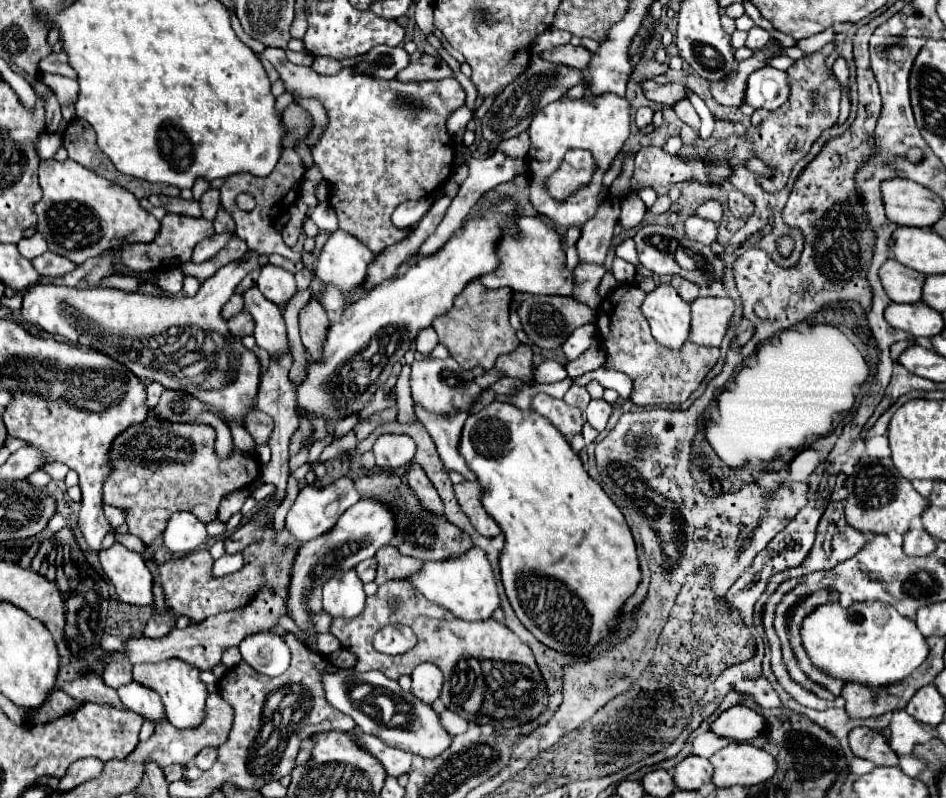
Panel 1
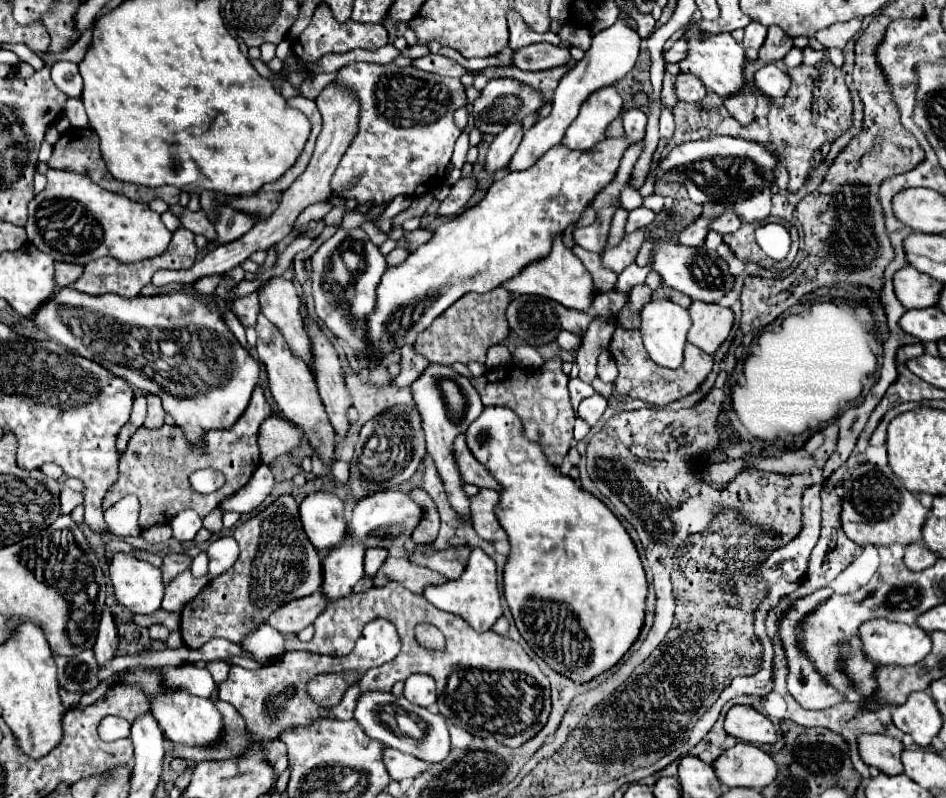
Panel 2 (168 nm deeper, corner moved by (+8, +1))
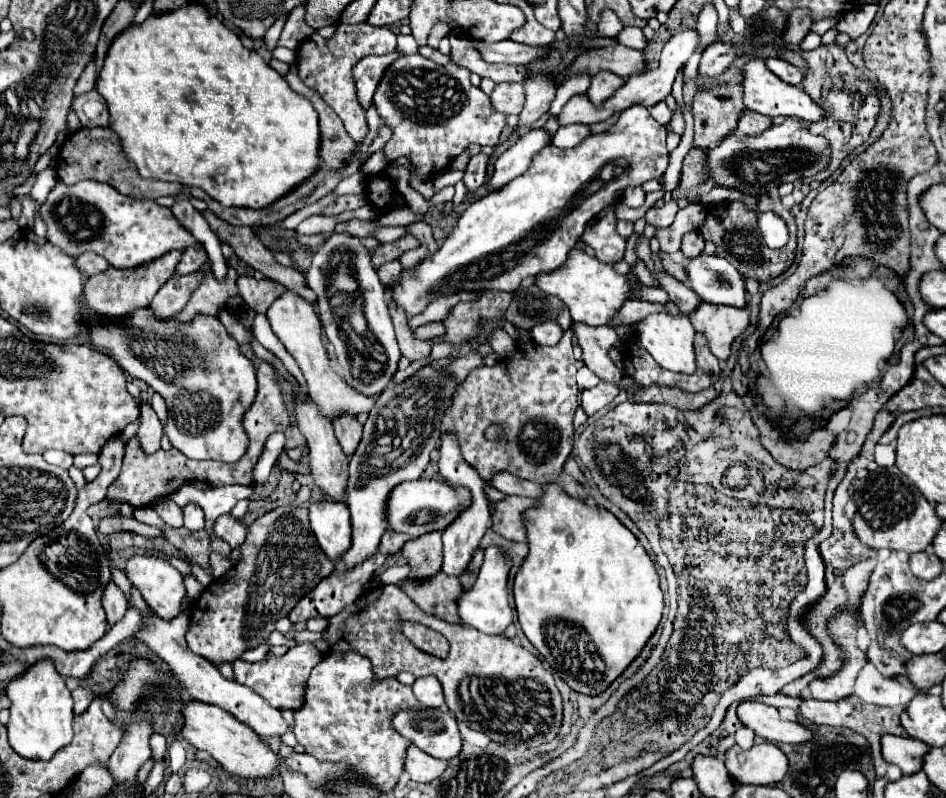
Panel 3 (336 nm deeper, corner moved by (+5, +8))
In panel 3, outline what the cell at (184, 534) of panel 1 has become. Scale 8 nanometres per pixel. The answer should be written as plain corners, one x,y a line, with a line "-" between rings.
194,504
194,516
184,516
184,526
188,530
202,530
204,528
204,514
202,514
202,508
198,504

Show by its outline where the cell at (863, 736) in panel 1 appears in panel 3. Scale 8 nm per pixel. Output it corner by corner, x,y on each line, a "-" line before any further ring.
886,734
882,736
882,756
888,764
900,766
904,774
916,774
922,768
922,754
930,750
928,744
914,740

